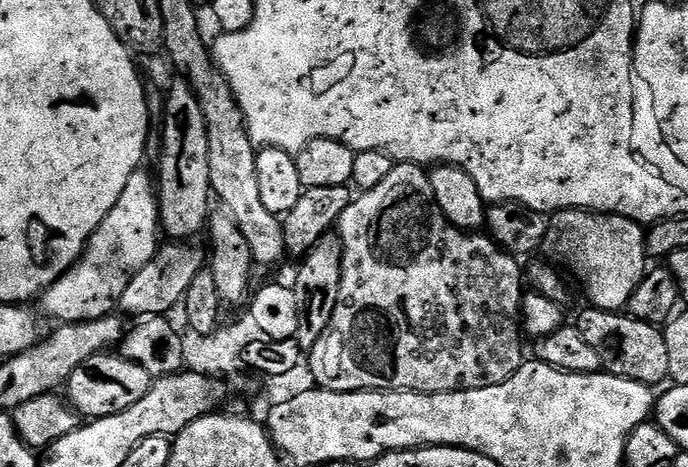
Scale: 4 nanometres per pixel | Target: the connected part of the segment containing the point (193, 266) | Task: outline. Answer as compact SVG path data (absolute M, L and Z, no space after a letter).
M164 242L157 247L154 258L130 278L126 290L122 290L118 308L125 317L147 318L150 316L168 316L175 304L183 301L190 284L206 268L206 252L195 248L192 242Z

